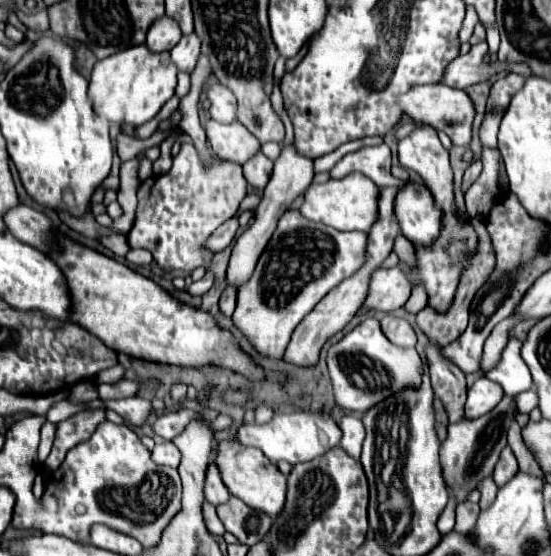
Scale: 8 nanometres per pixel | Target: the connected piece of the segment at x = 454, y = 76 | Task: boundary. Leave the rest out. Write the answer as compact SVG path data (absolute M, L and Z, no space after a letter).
M486 40L473 45L467 55L453 59L445 71L443 83L447 83L449 87L455 87L455 89L467 89L471 85L489 81L491 77L495 77L499 73L519 73L523 77L531 75L529 67L525 67L525 63L499 63L499 61L485 63L483 61L484 46L486 46Z

